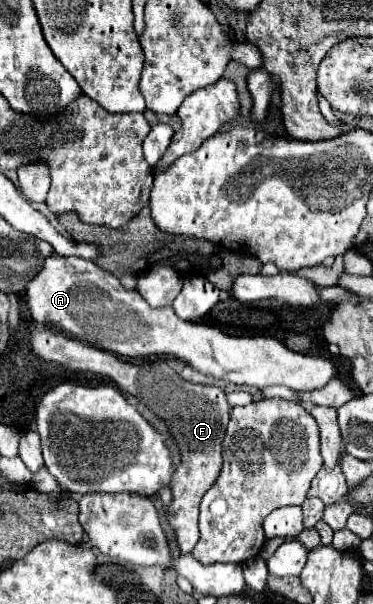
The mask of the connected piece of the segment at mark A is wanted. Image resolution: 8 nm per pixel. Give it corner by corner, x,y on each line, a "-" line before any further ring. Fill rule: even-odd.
47,257
43,269
27,285
27,305
37,323
53,325
103,351
121,357
173,355
205,375
235,385
253,385
257,389
285,385
295,391
313,391
335,377
329,359
295,353
273,337
225,335
217,327
179,319
171,307
155,309
139,291
127,291
113,273
85,259

